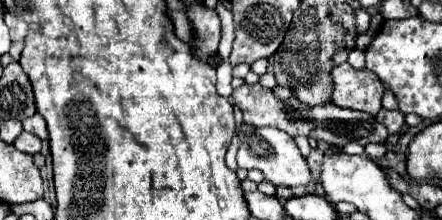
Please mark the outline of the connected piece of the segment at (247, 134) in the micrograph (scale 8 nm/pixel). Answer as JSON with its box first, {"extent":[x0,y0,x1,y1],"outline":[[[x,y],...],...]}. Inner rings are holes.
{"extent":[237,123,311,187],"outline":[[[241,123],[237,129],[239,137],[239,151],[237,151],[237,165],[241,169],[259,169],[263,171],[265,179],[277,187],[307,187],[311,183],[311,173],[305,159],[299,153],[293,137],[285,131],[275,127],[253,127],[249,123]]]}

